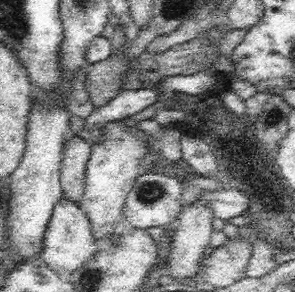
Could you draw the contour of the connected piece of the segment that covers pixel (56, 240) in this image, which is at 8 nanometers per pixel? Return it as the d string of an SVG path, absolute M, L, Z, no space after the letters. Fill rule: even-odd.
M62 196L55 205L44 233L42 251L37 254L38 262L46 263L54 271L66 269L73 272L82 267L97 252L97 239L91 228L88 216L78 203Z

